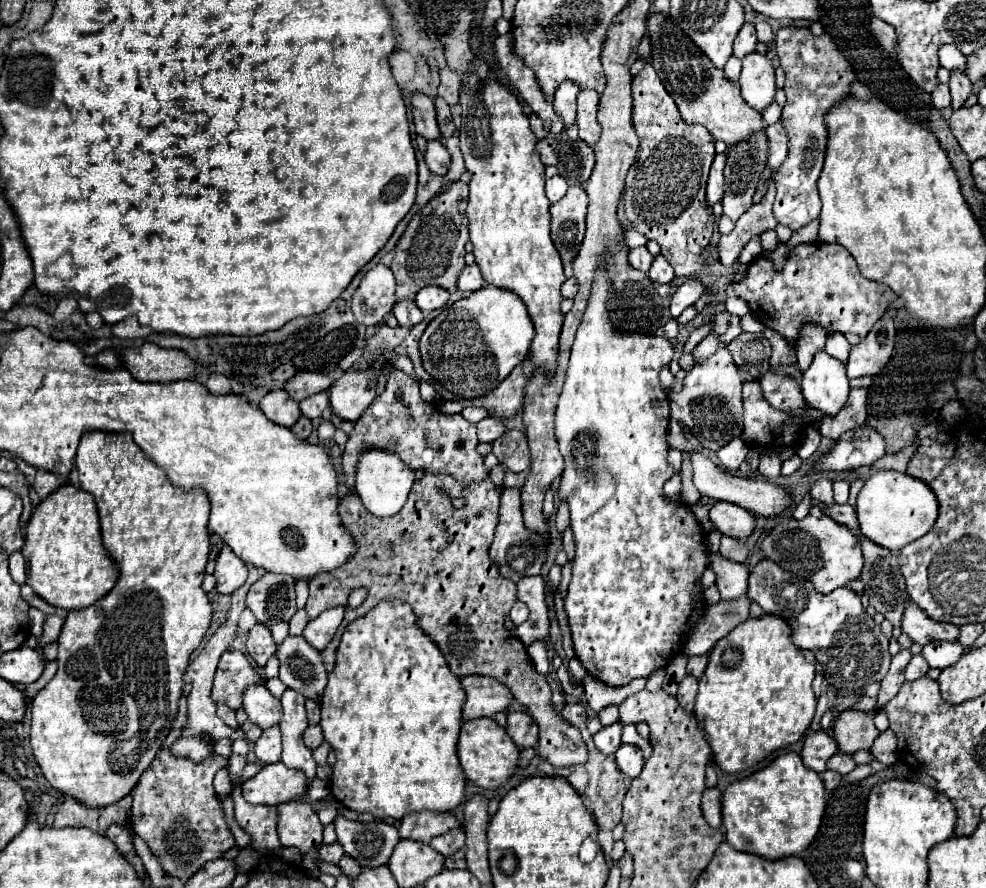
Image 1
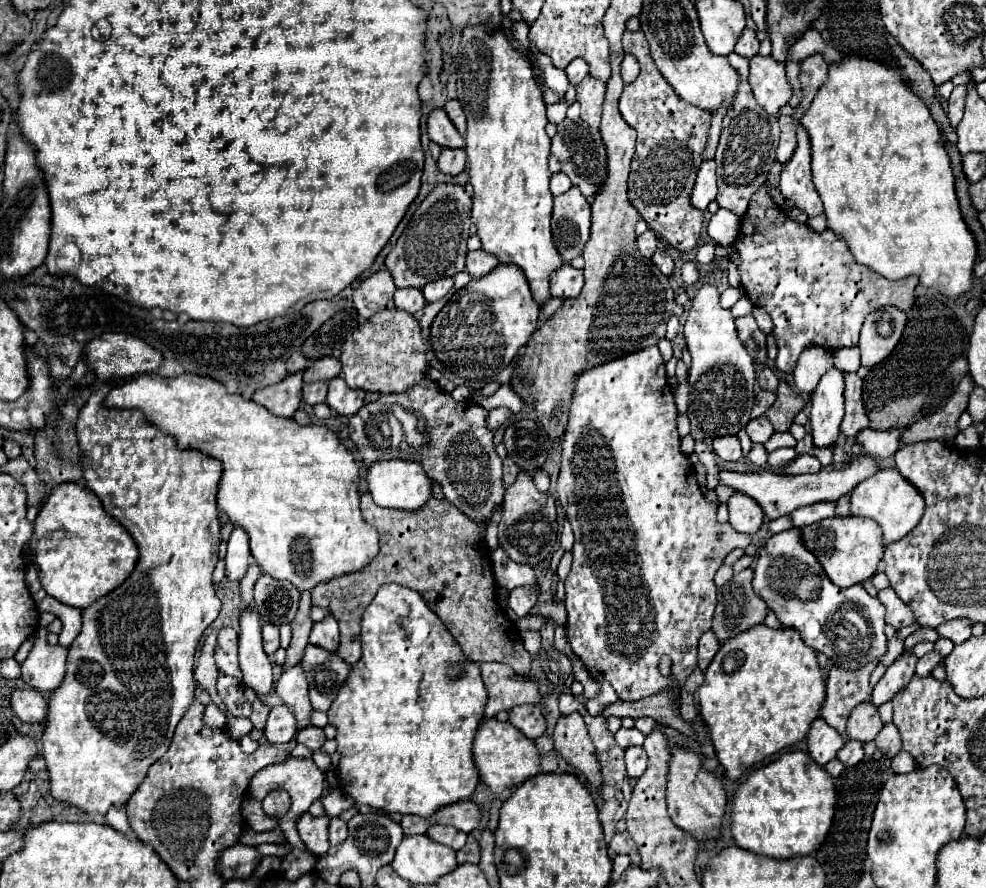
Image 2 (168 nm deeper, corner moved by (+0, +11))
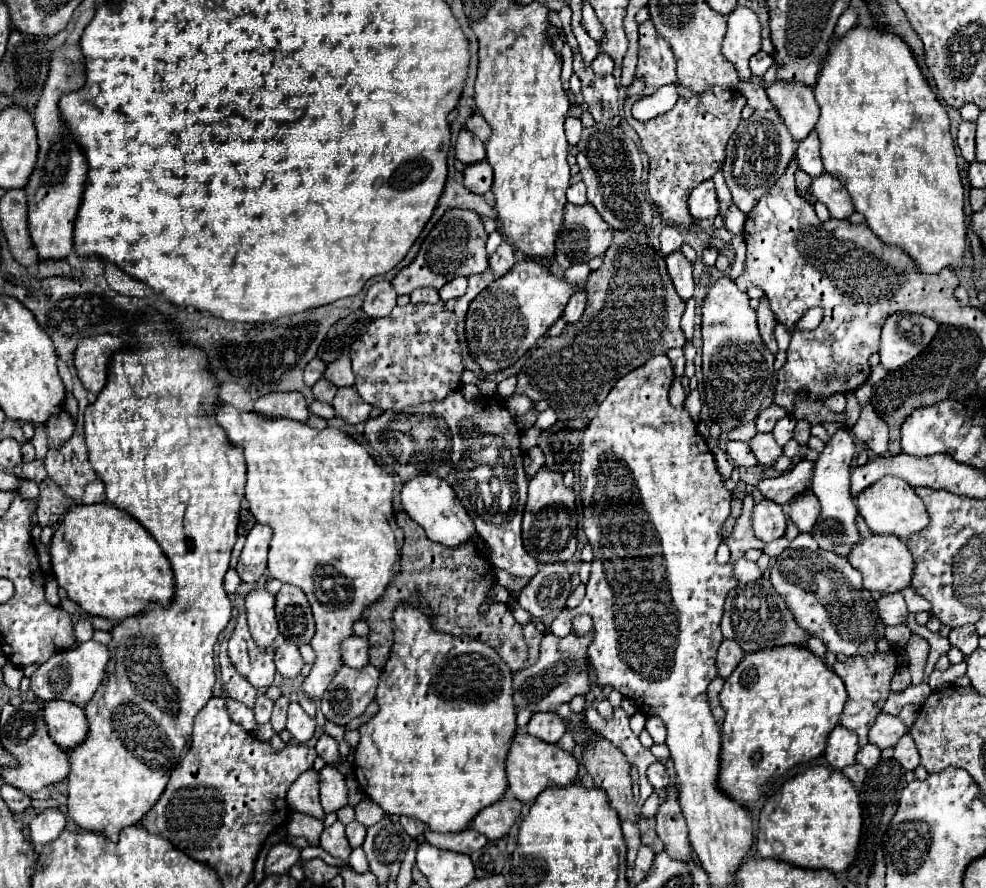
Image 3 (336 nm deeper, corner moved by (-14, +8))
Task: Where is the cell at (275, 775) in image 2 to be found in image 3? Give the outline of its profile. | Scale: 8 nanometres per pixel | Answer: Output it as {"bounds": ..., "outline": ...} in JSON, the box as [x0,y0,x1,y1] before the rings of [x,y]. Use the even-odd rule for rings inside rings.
{"bounds":[320,766,346,812],"outline":[[[324,766],[320,772],[320,802],[324,812],[336,812],[346,806],[346,782],[344,776],[334,766]]]}

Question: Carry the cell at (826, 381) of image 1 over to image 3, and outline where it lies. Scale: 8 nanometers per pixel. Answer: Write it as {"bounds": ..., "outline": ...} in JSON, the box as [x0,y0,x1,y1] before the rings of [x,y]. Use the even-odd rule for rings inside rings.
{"bounds":[812,424,860,556],"outline":[[[840,424],[836,434],[826,442],[820,458],[816,460],[816,470],[814,470],[814,484],[812,492],[822,504],[820,518],[816,522],[816,528],[812,528],[812,536],[818,540],[818,544],[826,550],[836,552],[838,556],[846,556],[850,552],[850,544],[856,544],[860,540],[858,530],[856,530],[856,514],[858,508],[852,502],[850,496],[850,462],[854,458],[854,440],[850,436],[850,428],[846,424]]]}

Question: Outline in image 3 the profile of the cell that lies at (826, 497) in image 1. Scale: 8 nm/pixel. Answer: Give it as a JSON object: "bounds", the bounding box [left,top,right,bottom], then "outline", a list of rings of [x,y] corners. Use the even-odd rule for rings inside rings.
{"bounds":[756,460,814,504],"outline":[[[804,460],[804,462],[798,462],[790,472],[778,478],[760,480],[756,488],[762,492],[764,498],[774,500],[776,504],[786,504],[794,496],[798,496],[800,492],[812,486],[812,476],[814,476],[814,462]]]}

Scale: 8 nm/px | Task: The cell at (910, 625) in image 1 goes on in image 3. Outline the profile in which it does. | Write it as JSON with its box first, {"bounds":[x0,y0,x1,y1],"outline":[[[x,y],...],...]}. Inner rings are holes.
{"bounds":[878,592,910,624],"outline":[[[900,592],[882,596],[878,600],[878,612],[886,624],[906,624],[908,614],[910,614]]]}

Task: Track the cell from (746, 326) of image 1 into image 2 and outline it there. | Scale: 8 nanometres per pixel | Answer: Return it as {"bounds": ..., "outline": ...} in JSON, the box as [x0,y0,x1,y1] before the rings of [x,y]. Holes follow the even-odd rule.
{"bounds":[752,307,774,335],"outline":[[[754,307],[754,311],[752,311],[752,315],[754,315],[754,319],[756,319],[756,323],[758,323],[758,327],[768,335],[768,333],[772,333],[772,329],[774,329],[774,325],[772,325],[772,319],[770,319],[770,315],[762,309],[762,307]]]}

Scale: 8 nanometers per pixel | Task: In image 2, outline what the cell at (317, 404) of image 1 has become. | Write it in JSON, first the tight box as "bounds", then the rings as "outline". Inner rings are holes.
{"bounds":[302,381,328,405],"outline":[[[320,381],[320,383],[306,383],[302,387],[302,397],[308,405],[316,405],[316,403],[324,403],[326,401],[326,389],[328,383]]]}

